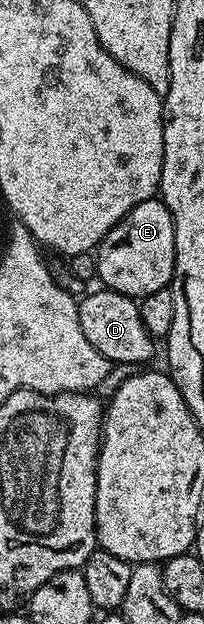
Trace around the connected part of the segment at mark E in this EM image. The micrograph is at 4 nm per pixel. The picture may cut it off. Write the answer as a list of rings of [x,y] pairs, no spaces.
[[[154,196],[149,201],[138,201],[136,206],[100,240],[94,250],[94,273],[99,284],[106,289],[113,289],[133,299],[143,299],[146,295],[154,295],[154,291],[169,288],[174,275],[176,248],[174,247],[174,219],[172,213]]]

